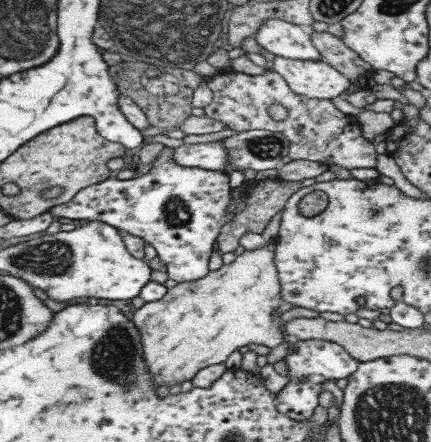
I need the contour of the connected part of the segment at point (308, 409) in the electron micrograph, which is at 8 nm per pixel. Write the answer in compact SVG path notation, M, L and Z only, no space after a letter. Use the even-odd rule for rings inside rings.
M299 340L293 344L291 352L283 358L287 367L287 383L276 394L275 410L291 420L303 422L309 418L317 406L317 395L327 380L348 378L357 370L359 362L343 348L325 340Z

